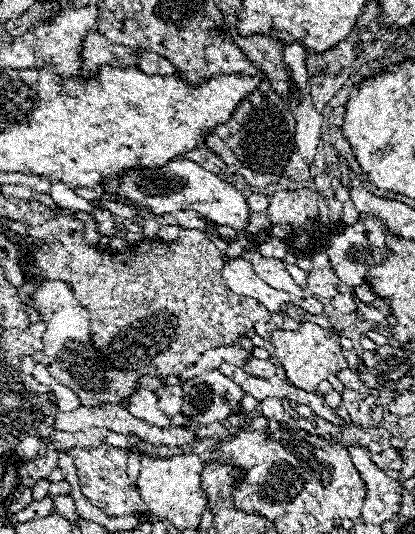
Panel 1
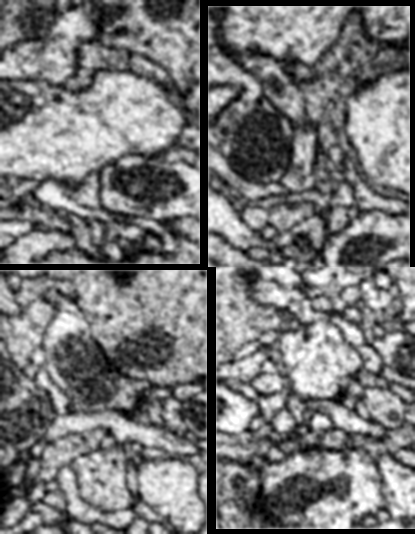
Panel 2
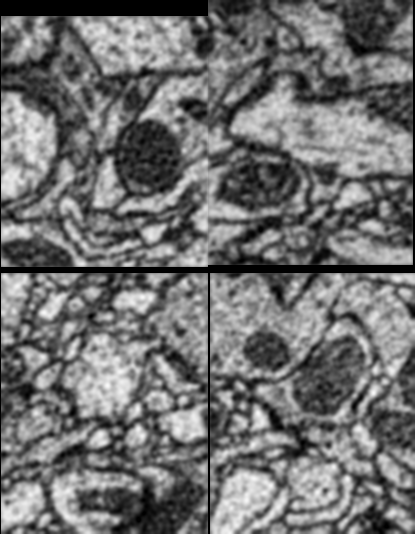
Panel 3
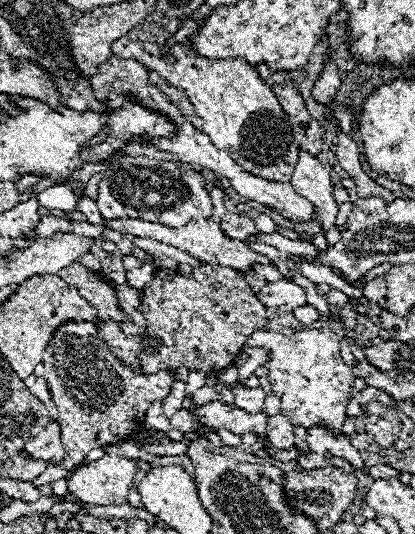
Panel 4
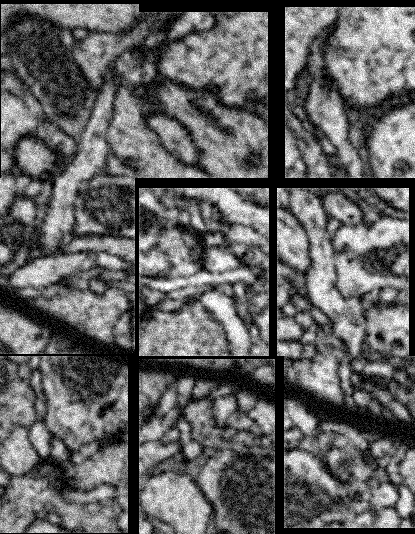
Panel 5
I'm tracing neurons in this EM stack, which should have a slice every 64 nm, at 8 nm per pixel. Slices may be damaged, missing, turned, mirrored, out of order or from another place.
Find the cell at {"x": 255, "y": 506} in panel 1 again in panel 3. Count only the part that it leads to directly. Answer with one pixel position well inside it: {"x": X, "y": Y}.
{"x": 90, "y": 503}

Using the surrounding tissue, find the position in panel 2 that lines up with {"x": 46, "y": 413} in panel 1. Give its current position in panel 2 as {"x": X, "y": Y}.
{"x": 46, "y": 415}

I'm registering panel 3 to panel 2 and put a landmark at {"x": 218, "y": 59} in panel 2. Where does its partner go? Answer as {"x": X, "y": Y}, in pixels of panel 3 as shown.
{"x": 191, "y": 68}

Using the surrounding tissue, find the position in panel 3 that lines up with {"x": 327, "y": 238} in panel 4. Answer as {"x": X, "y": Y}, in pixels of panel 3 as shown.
{"x": 88, "y": 253}

